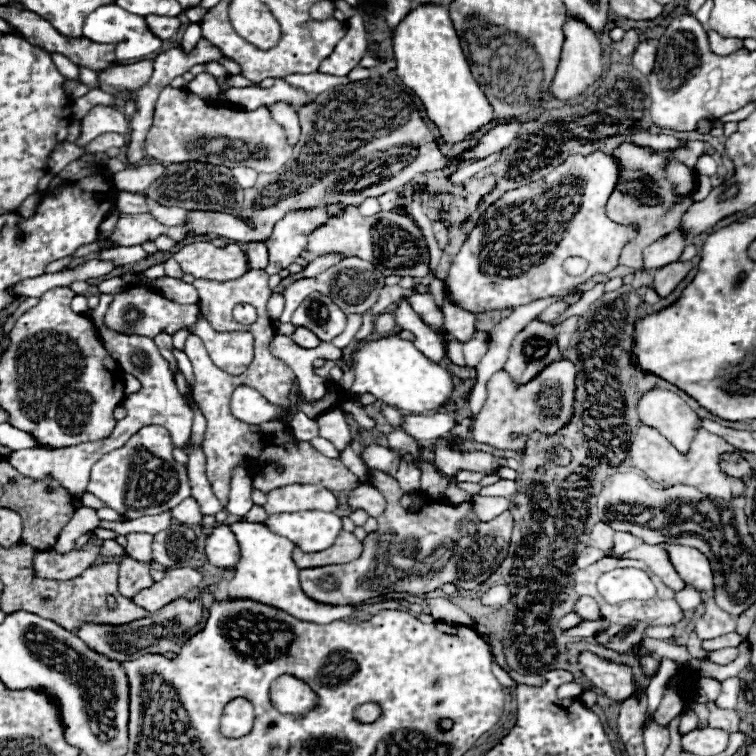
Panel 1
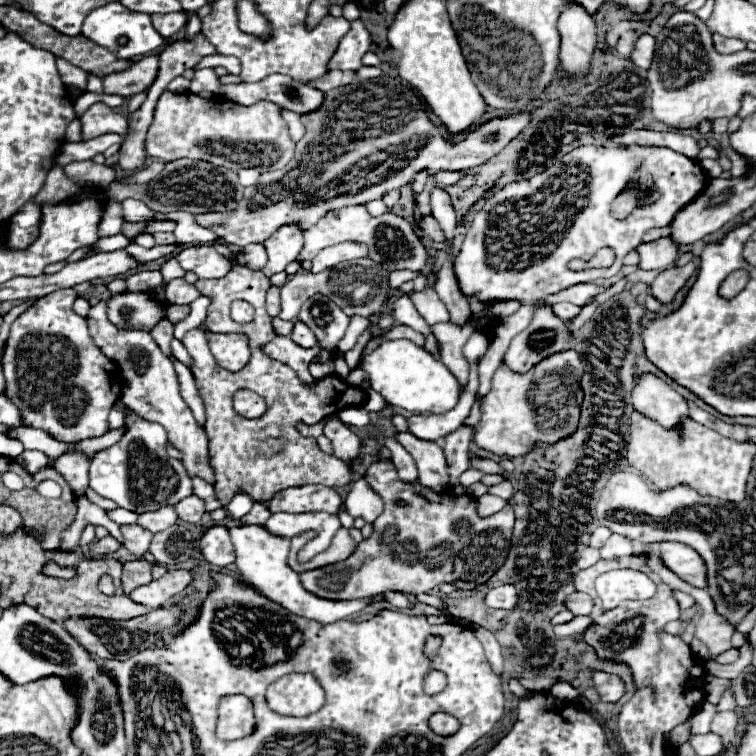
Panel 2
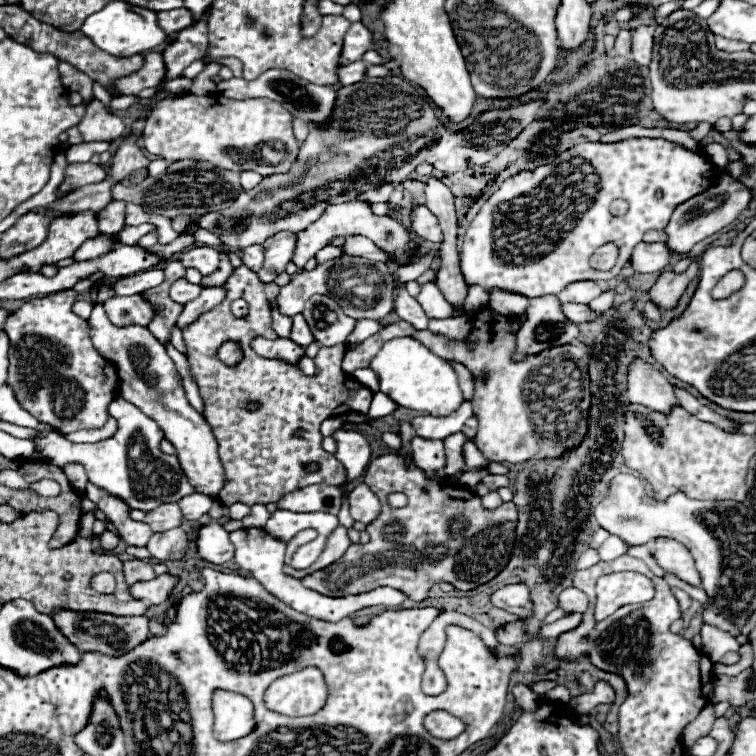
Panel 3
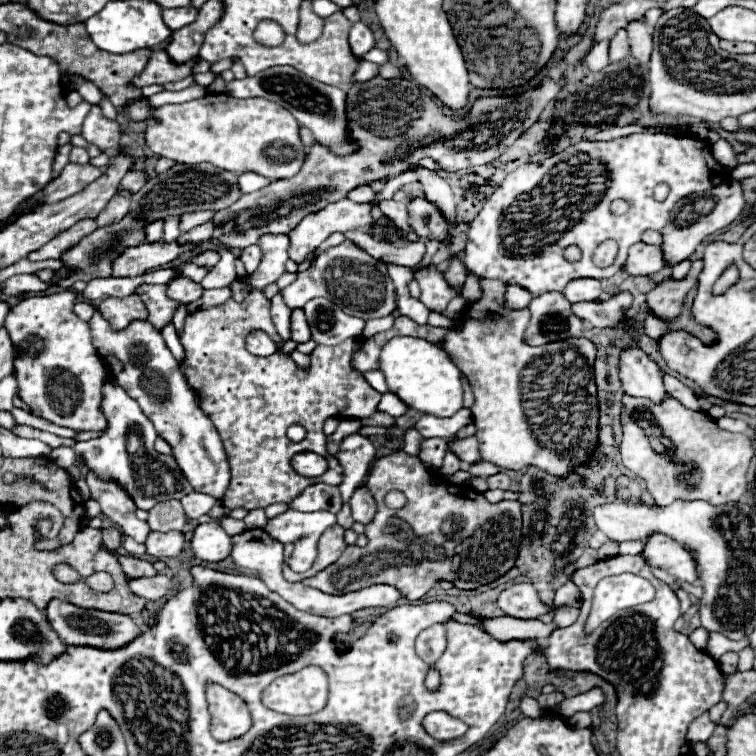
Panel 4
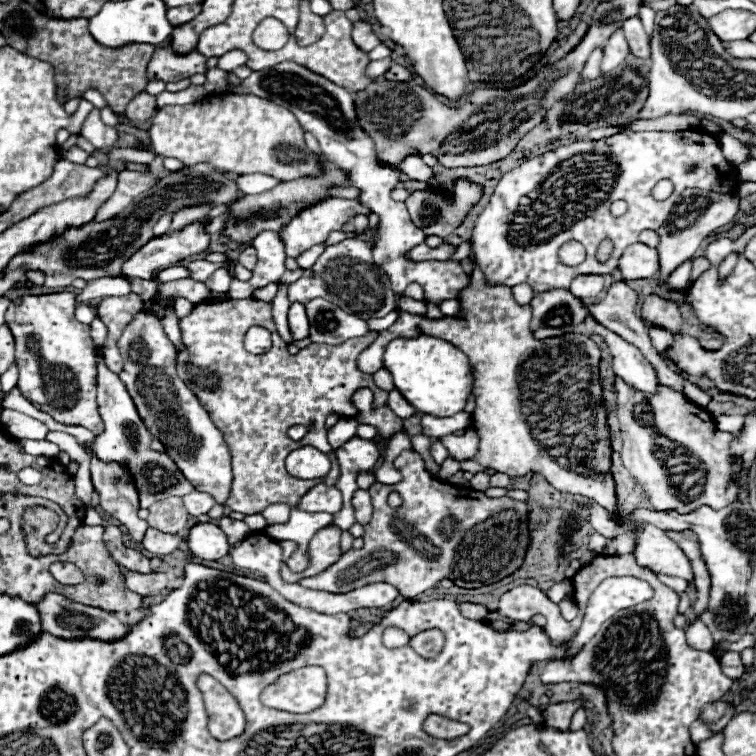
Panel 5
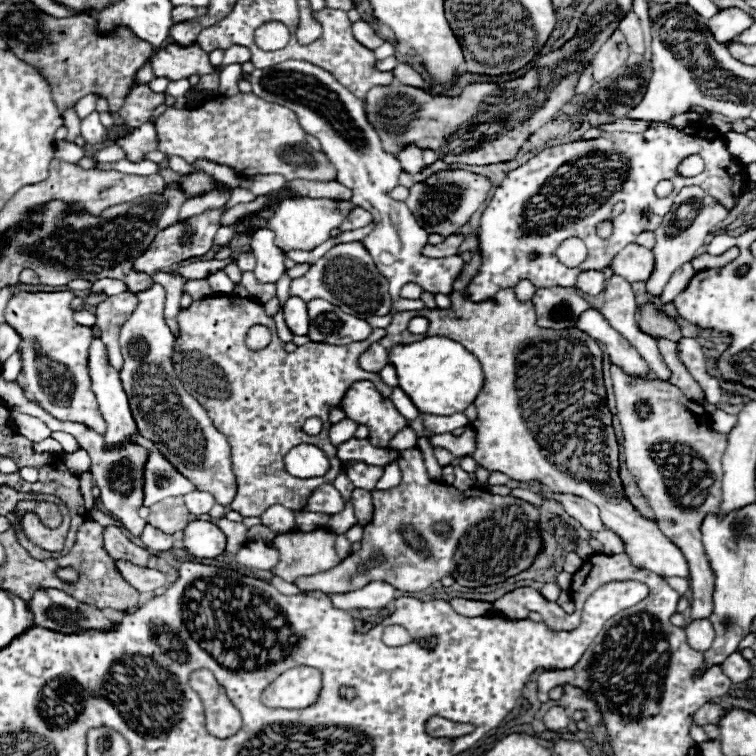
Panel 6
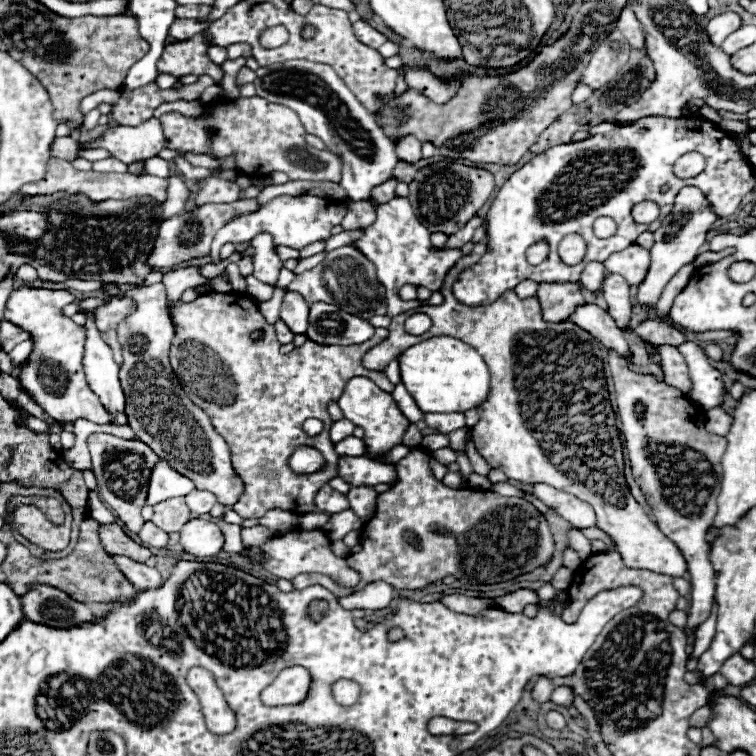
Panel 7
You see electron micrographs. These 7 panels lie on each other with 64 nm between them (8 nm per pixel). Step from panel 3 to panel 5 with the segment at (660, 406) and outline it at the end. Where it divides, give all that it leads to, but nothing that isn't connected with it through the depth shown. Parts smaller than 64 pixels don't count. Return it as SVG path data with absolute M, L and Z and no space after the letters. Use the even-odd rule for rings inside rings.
M586 316L584 330L586 330L588 336L600 334L606 340L606 344L610 348L610 354L612 354L614 372L618 376L622 376L628 386L632 386L636 390L642 390L642 392L656 392L656 388L658 388L656 372L654 372L652 364L648 364L648 360L640 354L640 350L636 346L628 344L618 334L606 330L592 316Z

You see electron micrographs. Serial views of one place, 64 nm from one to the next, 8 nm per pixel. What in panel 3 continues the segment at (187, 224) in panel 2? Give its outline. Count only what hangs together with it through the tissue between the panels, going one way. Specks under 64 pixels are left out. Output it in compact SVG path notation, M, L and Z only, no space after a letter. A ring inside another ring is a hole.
M200 230L200 232L196 234L196 240L198 240L198 242L204 242L204 244L208 244L208 246L212 246L212 248L220 248L220 246L222 246L220 238L218 238L216 234L208 232L208 230Z

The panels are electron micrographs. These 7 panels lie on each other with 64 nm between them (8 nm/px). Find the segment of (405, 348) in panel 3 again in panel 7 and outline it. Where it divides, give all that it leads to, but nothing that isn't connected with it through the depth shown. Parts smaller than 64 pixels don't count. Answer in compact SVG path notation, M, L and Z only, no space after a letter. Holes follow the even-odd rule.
M438 336L406 350L400 360L400 376L422 412L466 412L478 408L490 390L490 374L482 356L462 340Z

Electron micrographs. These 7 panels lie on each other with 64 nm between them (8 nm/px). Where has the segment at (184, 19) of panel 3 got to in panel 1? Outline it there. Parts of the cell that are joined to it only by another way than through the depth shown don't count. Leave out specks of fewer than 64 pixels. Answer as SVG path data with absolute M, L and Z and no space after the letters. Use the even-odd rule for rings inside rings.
M148 14L146 20L148 20L148 28L152 28L152 32L156 32L156 36L160 36L160 40L168 40L180 28L180 18L178 16Z

